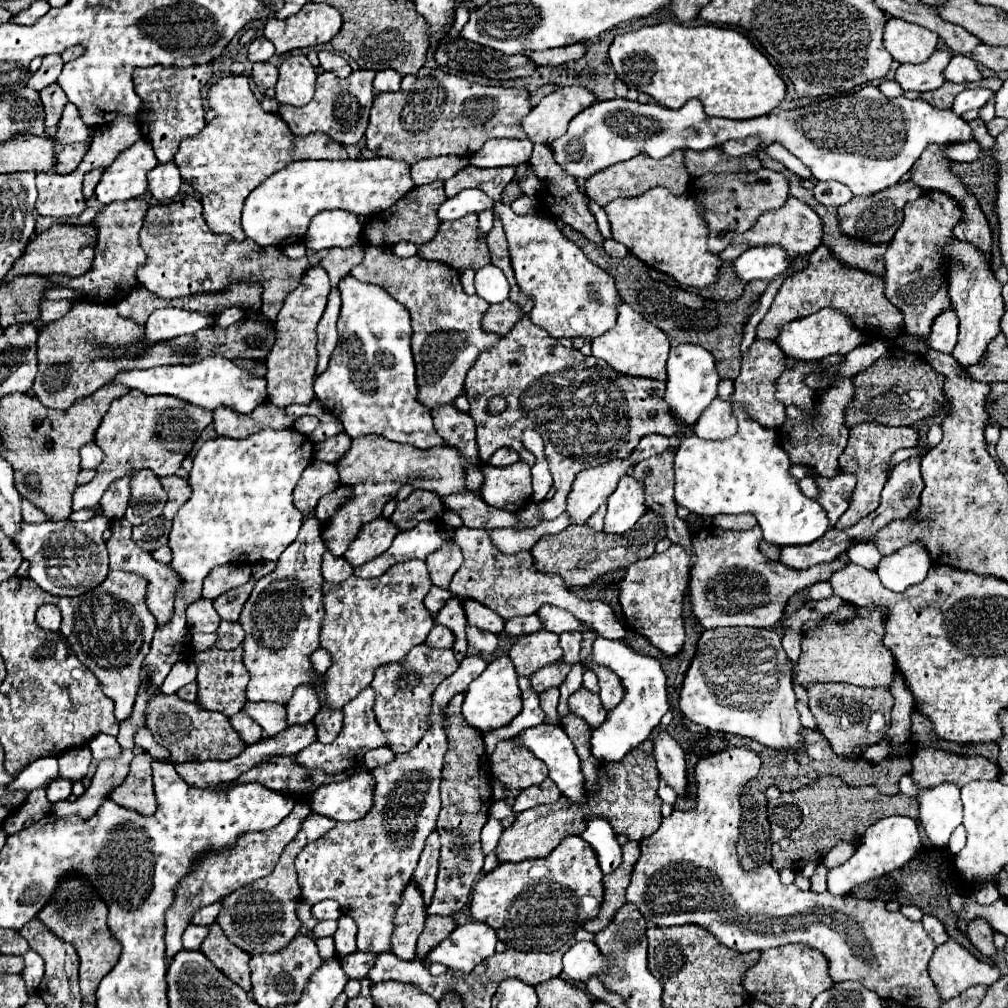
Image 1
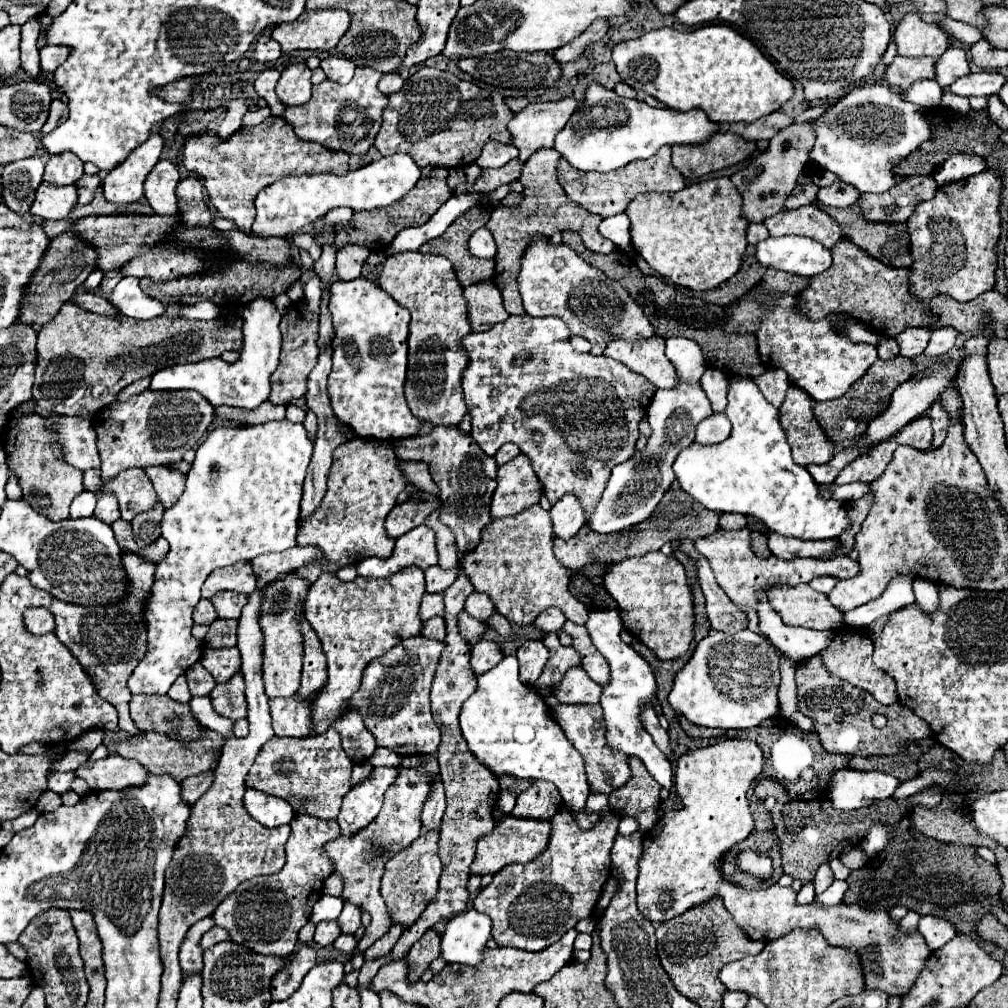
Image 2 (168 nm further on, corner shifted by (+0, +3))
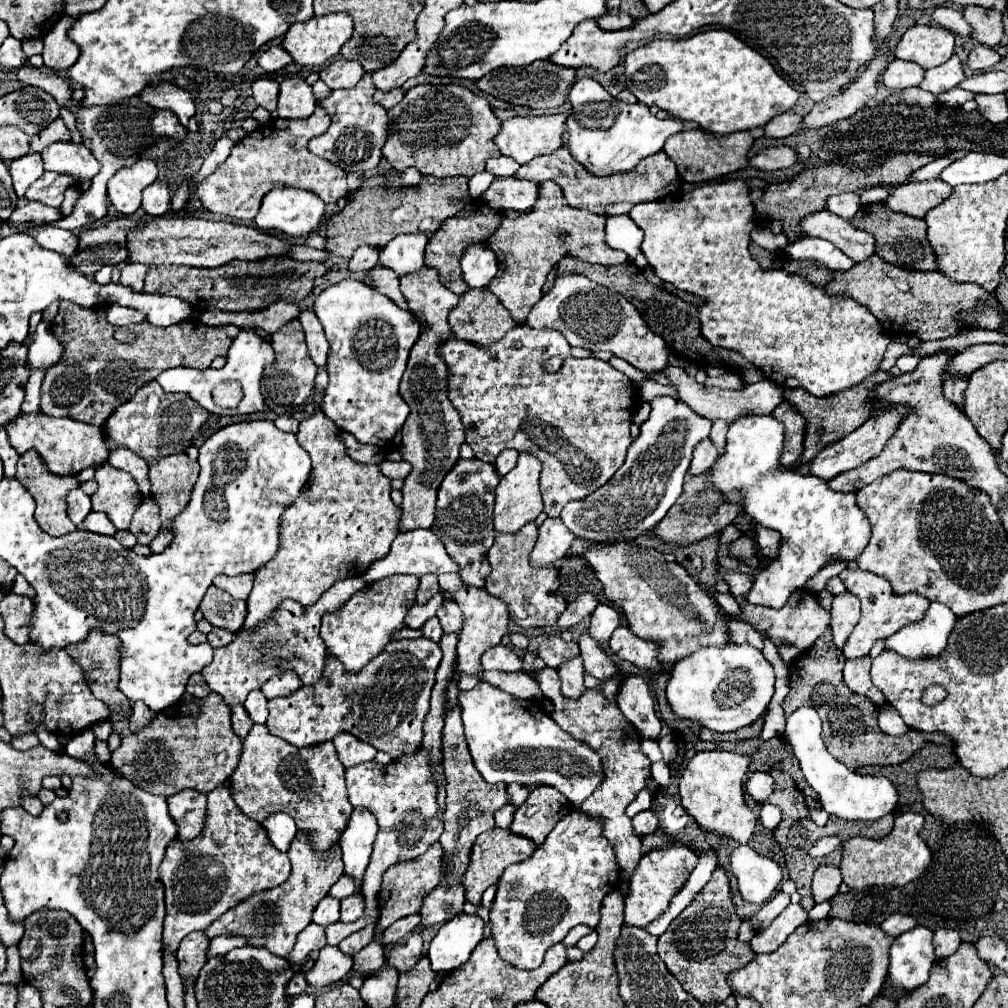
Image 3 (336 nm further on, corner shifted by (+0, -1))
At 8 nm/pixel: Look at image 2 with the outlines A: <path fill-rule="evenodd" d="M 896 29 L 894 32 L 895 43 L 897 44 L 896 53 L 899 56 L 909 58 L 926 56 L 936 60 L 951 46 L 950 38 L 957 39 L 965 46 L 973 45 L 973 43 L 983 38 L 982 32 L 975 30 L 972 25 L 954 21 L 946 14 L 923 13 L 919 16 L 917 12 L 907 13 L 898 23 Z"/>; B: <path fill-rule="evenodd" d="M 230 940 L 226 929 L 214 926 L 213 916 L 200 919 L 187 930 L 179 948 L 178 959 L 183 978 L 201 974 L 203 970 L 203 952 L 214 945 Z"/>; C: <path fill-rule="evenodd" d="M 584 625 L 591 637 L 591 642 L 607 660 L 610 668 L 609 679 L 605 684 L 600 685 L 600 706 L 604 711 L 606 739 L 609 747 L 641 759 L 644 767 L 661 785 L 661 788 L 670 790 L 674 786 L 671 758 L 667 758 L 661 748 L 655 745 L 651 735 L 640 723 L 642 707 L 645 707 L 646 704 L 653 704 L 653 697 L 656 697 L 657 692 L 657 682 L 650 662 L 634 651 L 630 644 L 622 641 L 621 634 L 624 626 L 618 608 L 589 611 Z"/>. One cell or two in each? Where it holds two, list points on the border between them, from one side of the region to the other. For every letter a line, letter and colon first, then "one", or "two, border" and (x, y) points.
A: two, border (920, 15), (925, 21), (938, 24), (947, 33), (949, 38)
B: two, border (214, 926), (209, 928), (200, 938), (199, 943), (203, 950)
C: one

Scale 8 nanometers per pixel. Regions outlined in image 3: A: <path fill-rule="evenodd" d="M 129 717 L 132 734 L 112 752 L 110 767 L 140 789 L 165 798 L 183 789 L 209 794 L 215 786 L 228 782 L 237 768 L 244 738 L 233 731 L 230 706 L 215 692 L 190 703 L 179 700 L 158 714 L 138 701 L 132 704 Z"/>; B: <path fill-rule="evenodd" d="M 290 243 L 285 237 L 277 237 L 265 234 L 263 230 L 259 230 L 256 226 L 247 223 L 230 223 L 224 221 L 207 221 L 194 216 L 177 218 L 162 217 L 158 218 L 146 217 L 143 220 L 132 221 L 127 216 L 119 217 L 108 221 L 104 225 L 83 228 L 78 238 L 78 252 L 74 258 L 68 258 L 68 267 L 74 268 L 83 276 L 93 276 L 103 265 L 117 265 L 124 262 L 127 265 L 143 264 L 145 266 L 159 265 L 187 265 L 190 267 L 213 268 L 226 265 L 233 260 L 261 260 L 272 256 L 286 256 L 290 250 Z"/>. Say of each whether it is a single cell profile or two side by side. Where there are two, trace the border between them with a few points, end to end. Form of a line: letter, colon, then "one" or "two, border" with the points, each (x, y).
A: two, border (156, 714), (149, 724), (132, 734)
B: two, border (142, 221), (125, 236), (125, 260)

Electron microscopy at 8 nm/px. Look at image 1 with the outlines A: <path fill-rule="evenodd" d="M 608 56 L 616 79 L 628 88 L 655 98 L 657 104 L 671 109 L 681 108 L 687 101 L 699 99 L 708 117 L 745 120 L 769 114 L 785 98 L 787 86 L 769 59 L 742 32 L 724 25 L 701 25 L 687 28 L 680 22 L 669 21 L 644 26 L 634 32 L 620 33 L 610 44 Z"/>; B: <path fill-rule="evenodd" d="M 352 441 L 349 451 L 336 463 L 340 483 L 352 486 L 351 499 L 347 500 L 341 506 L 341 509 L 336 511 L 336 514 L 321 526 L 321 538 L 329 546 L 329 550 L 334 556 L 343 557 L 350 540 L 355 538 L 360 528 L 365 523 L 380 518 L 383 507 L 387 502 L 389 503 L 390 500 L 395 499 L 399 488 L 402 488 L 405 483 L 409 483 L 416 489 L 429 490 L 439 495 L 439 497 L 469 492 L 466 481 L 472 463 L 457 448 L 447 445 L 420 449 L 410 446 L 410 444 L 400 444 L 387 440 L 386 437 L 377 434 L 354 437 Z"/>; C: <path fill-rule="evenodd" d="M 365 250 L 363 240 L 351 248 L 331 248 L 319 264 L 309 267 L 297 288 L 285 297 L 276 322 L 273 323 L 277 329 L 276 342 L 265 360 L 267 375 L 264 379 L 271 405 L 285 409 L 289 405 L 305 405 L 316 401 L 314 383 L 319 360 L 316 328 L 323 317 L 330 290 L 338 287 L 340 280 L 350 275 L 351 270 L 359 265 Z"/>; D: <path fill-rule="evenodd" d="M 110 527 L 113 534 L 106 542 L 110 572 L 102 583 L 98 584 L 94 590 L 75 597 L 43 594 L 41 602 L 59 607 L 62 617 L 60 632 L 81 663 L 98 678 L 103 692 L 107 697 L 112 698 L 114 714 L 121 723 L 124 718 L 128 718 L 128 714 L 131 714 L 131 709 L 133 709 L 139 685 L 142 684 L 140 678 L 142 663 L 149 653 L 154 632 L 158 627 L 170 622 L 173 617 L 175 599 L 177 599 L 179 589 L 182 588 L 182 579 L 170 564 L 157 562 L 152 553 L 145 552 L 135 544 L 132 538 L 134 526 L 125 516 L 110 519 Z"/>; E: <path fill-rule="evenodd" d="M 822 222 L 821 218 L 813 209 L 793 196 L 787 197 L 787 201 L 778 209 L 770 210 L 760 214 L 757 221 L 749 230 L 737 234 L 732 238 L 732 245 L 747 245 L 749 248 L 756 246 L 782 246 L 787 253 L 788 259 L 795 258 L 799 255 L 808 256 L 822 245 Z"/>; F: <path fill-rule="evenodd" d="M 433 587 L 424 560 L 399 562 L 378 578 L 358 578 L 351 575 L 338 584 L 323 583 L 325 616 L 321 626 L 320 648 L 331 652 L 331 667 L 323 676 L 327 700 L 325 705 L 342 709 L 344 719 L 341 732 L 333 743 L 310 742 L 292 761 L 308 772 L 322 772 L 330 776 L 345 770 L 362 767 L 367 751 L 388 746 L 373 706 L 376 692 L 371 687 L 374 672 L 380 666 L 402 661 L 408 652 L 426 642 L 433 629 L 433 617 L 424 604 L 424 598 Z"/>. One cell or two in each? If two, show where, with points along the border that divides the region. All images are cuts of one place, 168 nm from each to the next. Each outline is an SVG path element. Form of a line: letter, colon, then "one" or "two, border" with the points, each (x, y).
A: one
B: one
C: two, border (320, 263), (319, 265), (327, 274), (329, 284), (332, 287)
D: two, border (110, 570), (123, 569), (136, 573), (143, 579), (143, 601), (158, 626)
E: one
F: two, border (369, 686), (363, 687), (342, 709)

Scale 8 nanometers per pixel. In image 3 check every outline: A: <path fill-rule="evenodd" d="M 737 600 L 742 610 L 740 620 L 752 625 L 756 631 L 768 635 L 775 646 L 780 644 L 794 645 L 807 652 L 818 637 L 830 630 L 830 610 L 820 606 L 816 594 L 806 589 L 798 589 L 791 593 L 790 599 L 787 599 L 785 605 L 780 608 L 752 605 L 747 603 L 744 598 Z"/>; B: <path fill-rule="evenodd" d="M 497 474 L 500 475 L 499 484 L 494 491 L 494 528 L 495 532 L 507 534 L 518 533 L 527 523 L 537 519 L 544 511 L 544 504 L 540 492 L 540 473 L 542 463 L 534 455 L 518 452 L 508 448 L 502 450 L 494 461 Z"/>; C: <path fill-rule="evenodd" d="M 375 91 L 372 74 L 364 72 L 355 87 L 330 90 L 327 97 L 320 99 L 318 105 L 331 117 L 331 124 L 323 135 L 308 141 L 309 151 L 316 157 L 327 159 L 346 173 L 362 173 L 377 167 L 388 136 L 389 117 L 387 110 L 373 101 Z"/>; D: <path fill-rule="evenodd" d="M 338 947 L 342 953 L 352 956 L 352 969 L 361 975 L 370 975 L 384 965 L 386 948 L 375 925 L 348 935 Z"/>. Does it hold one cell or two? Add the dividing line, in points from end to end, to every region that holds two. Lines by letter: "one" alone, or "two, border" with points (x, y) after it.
A: one
B: two, border (519, 452), (514, 467), (500, 476)
C: one
D: two, border (375, 927), (371, 938), (352, 956)

